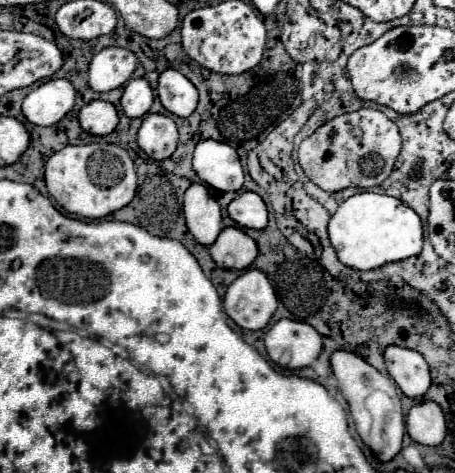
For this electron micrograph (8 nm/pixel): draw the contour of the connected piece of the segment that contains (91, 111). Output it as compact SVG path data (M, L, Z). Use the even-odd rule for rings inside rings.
M106 100L88 102L86 106L82 106L78 118L82 128L96 136L106 136L118 126L118 110Z

